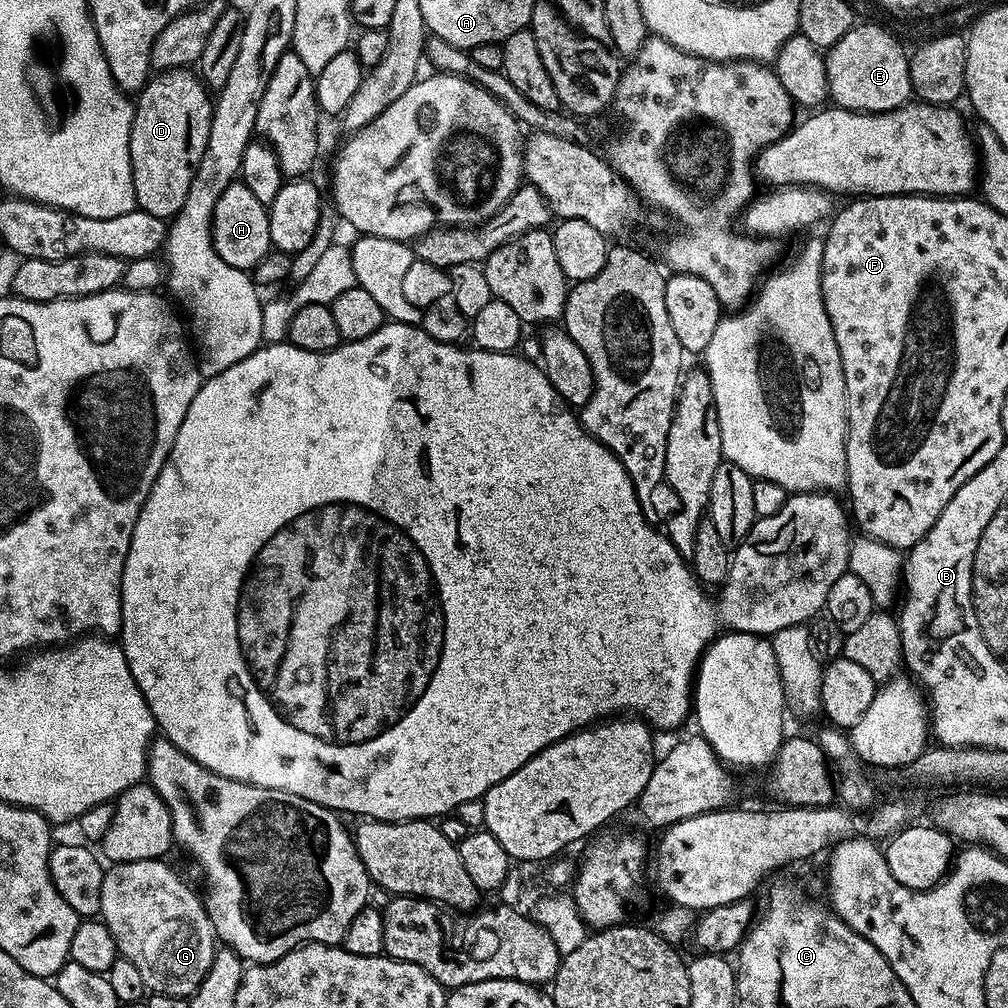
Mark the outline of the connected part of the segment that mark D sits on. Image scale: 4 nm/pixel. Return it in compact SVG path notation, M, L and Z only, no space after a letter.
M170 68L153 75L141 88L134 100L134 111L132 114L132 129L130 130L130 166L132 167L132 181L134 182L134 194L136 195L136 207L141 212L149 212L161 218L171 218L178 210L182 210L182 202L186 202L186 194L190 194L190 182L194 182L196 168L200 159L204 157L206 142L210 138L210 122L212 121L213 97L203 80L195 71L188 68Z

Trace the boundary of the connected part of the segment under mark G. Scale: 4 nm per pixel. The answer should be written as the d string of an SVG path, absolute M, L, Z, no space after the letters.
M143 860L142 862L112 864L104 873L100 916L103 919L104 925L110 930L110 934L114 934L117 953L121 956L125 956L130 962L134 962L134 966L138 966L138 970L142 973L142 982L144 983L145 989L151 990L152 992L174 994L175 996L183 996L185 998L191 996L194 990L198 990L202 978L206 978L206 970L210 970L210 962L216 957L218 951L218 937L208 917L208 909L205 901L201 899L201 897L199 900L199 898L196 897L195 890L164 860Z

